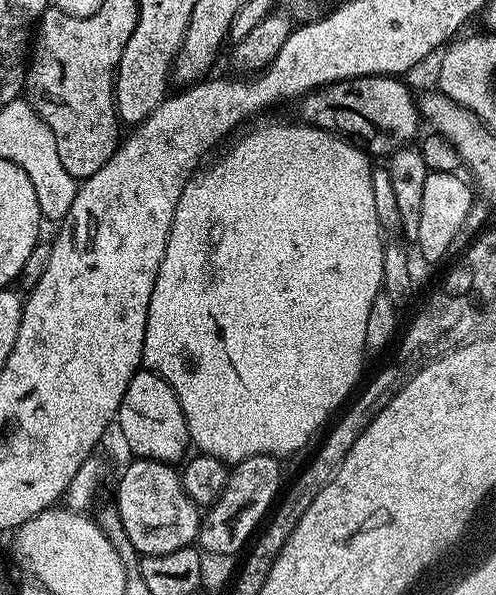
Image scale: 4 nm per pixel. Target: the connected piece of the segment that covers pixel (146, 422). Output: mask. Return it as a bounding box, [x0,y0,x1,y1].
[115,369,190,465]

